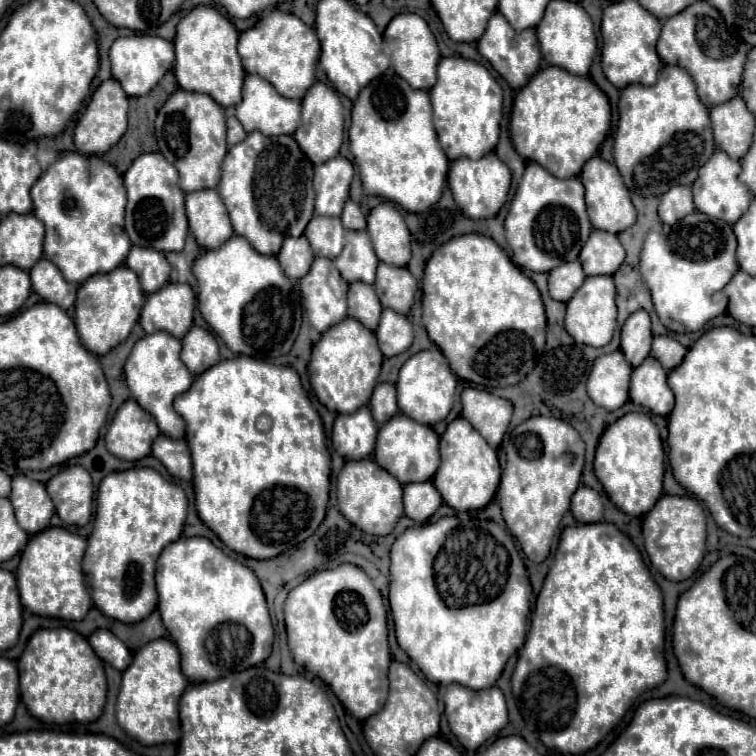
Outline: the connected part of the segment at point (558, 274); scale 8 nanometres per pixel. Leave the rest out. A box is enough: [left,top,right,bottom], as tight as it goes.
[549,261,585,301]

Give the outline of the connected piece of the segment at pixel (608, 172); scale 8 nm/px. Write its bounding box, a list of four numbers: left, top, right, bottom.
[579,157,635,233]

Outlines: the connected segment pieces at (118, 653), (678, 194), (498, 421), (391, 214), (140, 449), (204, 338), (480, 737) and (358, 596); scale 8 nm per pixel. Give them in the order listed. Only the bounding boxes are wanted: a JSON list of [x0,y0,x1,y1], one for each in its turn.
[[89,629,131,671],[659,185,695,225],[461,387,511,447],[367,203,411,267],[105,399,159,461],[181,325,219,375],[443,683,507,751],[283,563,391,719]]

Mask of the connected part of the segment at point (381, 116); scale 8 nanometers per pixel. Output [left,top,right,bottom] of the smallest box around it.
[349,69,449,213]

